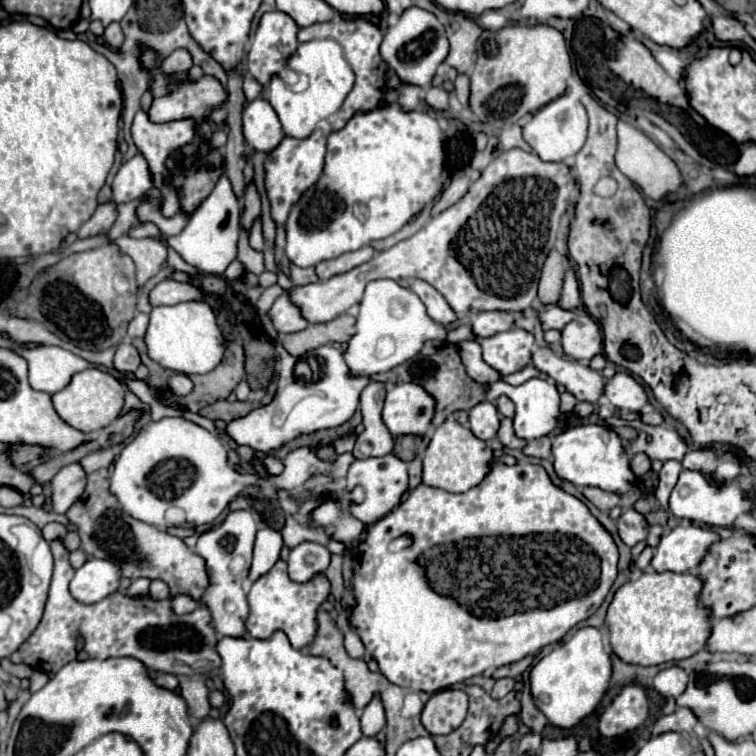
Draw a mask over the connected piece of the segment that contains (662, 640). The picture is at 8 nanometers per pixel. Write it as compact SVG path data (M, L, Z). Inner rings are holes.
M647 570L641 578L623 584L607 610L611 650L627 664L657 666L697 654L709 638L709 610L701 608L697 594L701 580L695 574Z

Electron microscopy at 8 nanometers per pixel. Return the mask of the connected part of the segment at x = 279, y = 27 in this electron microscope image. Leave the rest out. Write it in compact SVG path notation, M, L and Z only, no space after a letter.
M265 12L259 20L257 32L253 34L253 40L249 44L249 52L247 52L247 70L249 74L259 80L263 86L269 84L271 76L281 76L285 82L295 84L297 82L297 74L291 72L289 68L285 68L285 60L287 56L291 56L295 52L295 48L299 46L297 42L297 32L299 26L295 24L295 20L291 16L287 16L285 12Z

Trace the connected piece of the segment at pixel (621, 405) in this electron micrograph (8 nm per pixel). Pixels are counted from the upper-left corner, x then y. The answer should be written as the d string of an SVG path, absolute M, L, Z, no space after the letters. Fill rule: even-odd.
M615 372L605 384L605 396L619 410L639 412L647 404L647 394L643 386L627 372Z

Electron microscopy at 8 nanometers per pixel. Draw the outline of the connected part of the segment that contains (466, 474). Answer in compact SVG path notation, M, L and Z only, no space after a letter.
M449 418L439 428L435 428L433 438L423 454L423 484L443 488L447 492L467 492L469 488L477 486L489 472L491 458L493 452L485 442L481 442L469 428Z

